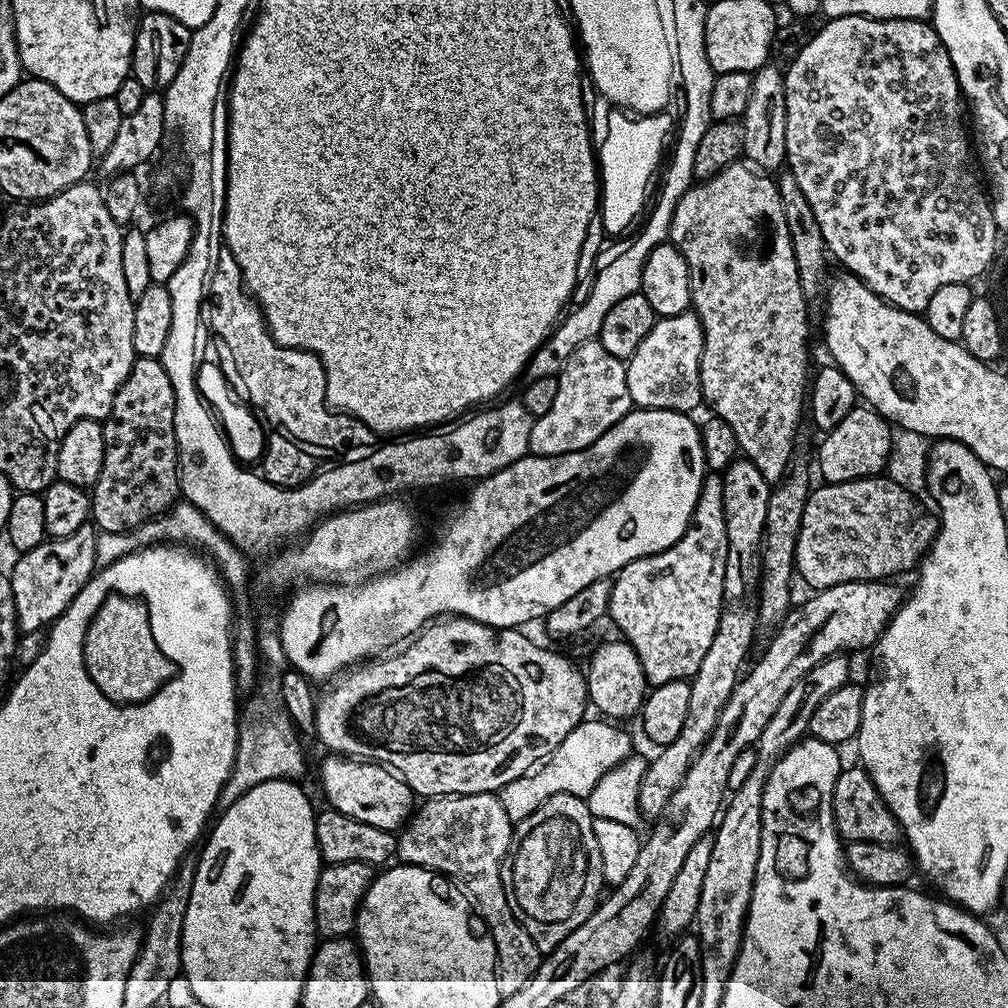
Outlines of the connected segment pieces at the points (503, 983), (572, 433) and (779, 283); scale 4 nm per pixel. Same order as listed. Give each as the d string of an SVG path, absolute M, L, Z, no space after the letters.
M495 792L482 794L466 794L465 796L434 796L423 801L424 804L413 811L406 827L399 833L396 841L396 856L403 863L416 864L419 868L431 868L447 876L453 884L459 886L464 895L474 905L475 911L484 922L484 927L492 937L496 947L496 981L501 997L510 996L516 990L522 990L526 982L540 965L542 953L536 947L534 938L526 934L526 930L514 918L510 910L510 902L506 902L506 890L502 882L500 867L504 864L504 856L512 841L513 820L508 817L499 795Z
M599 339L578 346L556 377L558 392L550 410L534 420L528 443L529 453L534 456L561 456L589 448L595 440L602 438L610 426L633 411L630 386L626 386L627 373L625 361L609 354Z
M737 162L730 166L726 166L726 170L722 170L714 178L693 183L685 190L682 194L682 198L676 204L676 209L672 215L672 224L668 228L668 235L670 237L670 243L683 254L688 263L690 282L692 283L692 308L696 316L700 319L700 325L704 331L704 349L702 350L702 362L700 363L700 395L703 403L705 405L709 404L709 406L712 407L711 411L715 413L715 415L720 416L734 429L734 438L738 438L738 442L740 443L739 451L743 453L750 462L754 462L754 466L758 466L758 471L761 472L762 478L766 478L769 482L778 482L793 463L794 457L792 457L792 447L796 444L796 431L800 428L800 415L803 417L806 412L806 389L810 384L810 368L808 372L808 308L810 308L810 304L809 301L804 298L804 291L802 290L800 279L798 278L798 266L794 262L794 250L790 242L790 230L786 230L786 214L782 214L782 198L780 197L778 189L776 189L776 180L773 179L771 175L765 174L763 171L757 170L755 167L749 166L744 162Z

